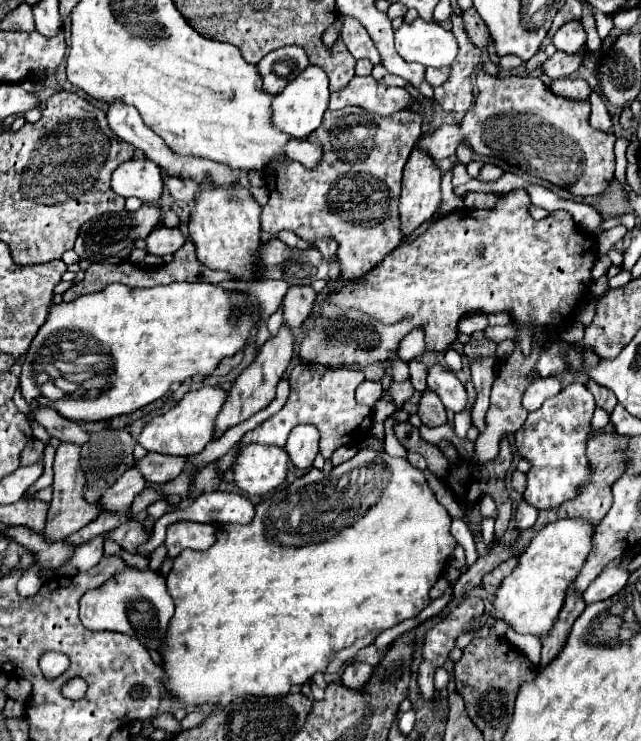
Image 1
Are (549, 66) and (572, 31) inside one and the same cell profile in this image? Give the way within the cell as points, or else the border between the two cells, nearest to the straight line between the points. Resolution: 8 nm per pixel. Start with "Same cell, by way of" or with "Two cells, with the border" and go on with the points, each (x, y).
Two cells, with the border (557, 50), (567, 53), (568, 55), (573, 55), (574, 53), (580, 52), (580, 49), (583, 49), (585, 47)

